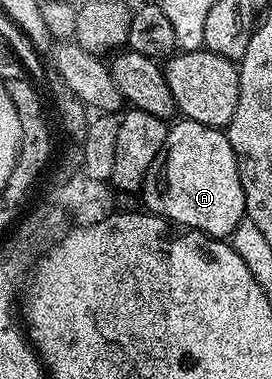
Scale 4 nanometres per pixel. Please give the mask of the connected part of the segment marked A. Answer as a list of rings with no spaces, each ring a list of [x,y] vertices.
[[[181,118],[179,122],[173,122],[169,126],[166,141],[158,157],[154,157],[154,165],[150,165],[146,173],[142,188],[145,203],[143,206],[151,214],[163,217],[169,224],[181,223],[184,226],[181,228],[191,229],[205,237],[227,240],[236,230],[236,226],[246,218],[244,190],[234,149],[221,128],[207,127],[193,119]]]

